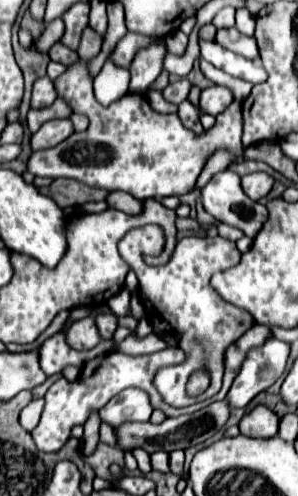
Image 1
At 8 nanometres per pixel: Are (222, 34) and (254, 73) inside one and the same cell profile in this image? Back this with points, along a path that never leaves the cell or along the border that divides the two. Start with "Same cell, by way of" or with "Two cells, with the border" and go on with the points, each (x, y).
Two cells, with the border (215, 40), (223, 47), (243, 55), (247, 59), (259, 60)

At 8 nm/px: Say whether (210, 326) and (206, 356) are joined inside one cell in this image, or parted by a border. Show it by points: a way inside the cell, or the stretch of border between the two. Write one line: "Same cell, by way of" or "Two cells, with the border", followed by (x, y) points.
Same cell, by way of (205, 341)

